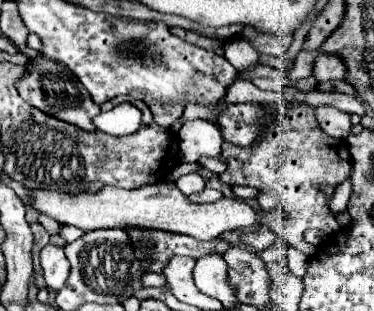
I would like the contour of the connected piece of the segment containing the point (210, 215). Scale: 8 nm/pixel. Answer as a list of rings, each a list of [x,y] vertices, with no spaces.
[[[165,180],[159,184],[143,186],[137,190],[123,190],[115,186],[101,188],[99,192],[83,194],[83,196],[63,196],[59,192],[31,192],[33,194],[33,208],[51,216],[59,224],[71,224],[81,228],[83,232],[99,230],[99,228],[123,228],[123,226],[139,226],[139,228],[155,228],[165,232],[177,232],[193,236],[195,240],[213,240],[227,230],[241,230],[253,224],[267,226],[283,238],[287,228],[287,212],[283,206],[277,206],[271,212],[253,210],[247,202],[239,198],[221,198],[213,204],[195,204],[189,202],[187,196],[175,186],[175,182]]]

